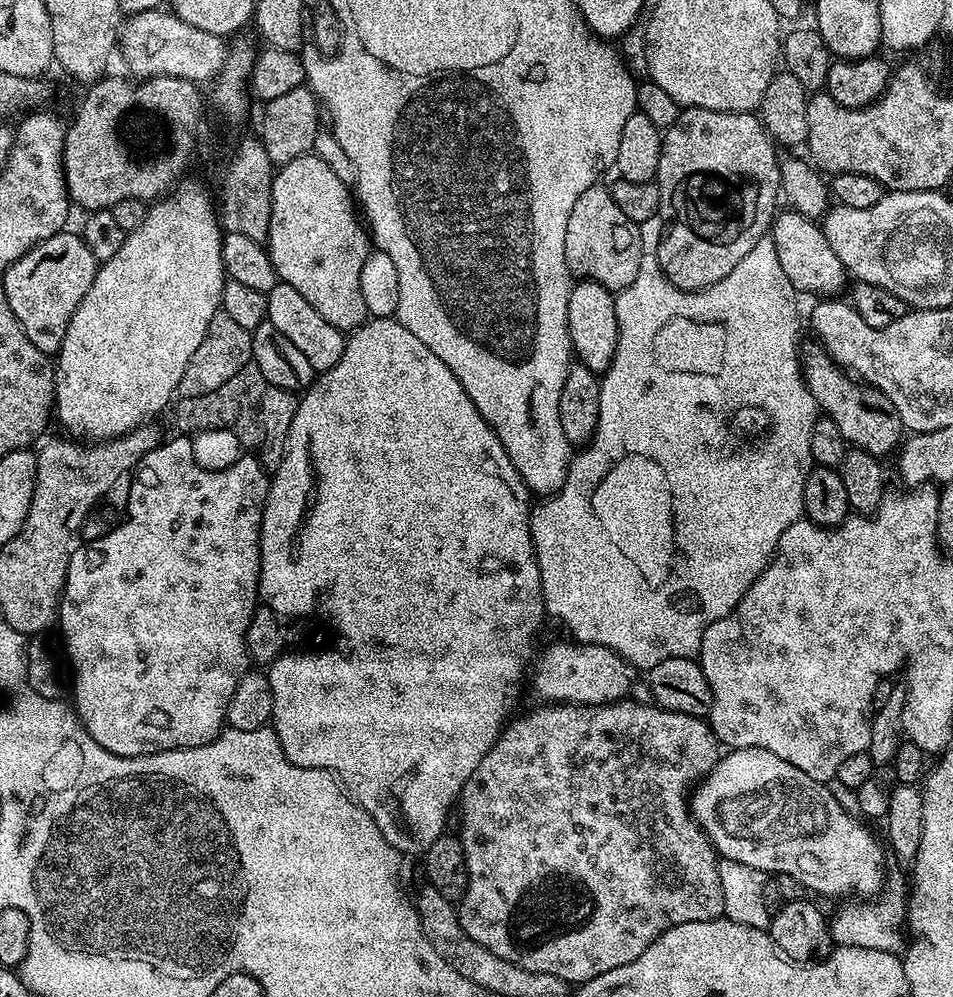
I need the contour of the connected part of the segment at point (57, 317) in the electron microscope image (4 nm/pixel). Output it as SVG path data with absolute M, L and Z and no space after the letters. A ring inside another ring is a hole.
M65 230L35 244L4 271L2 290L26 338L30 338L38 350L49 354L59 352L70 318L74 310L78 310L86 290L90 290L97 267L98 261L90 254L83 235L76 233L75 236L71 230Z

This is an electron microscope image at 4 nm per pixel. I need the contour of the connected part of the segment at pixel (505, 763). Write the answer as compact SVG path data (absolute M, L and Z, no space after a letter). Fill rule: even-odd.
M625 698L611 704L566 704L563 702L548 702L544 708L536 708L533 712L528 712L524 720L516 720L507 725L496 739L495 746L478 762L478 770L470 774L470 778L464 783L464 788L458 797L458 808L464 811L464 832L462 831L462 843L466 854L466 866L468 867L468 889L463 900L459 901L458 911L460 914L460 925L482 946L494 950L499 956L505 956L507 960L512 960L516 964L534 966L537 972L555 972L557 974L567 974L569 977L580 976L579 978L591 978L599 972L609 972L614 970L623 962L634 962L638 954L642 954L654 941L659 938L667 928L678 926L682 922L698 922L699 920L718 920L724 916L724 903L722 902L722 882L718 878L718 866L720 860L716 847L710 842L710 838L700 828L700 823L692 817L690 811L689 793L693 791L694 782L699 782L711 772L714 765L720 761L722 755L722 745L709 721L702 716L691 716L681 712L672 712L669 708L661 708L655 703L639 704L633 698Z

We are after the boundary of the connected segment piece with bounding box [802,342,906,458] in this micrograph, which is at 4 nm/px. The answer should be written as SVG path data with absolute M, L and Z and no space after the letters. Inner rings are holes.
M805 343L802 348L802 371L817 405L838 422L838 430L842 430L849 445L863 448L877 458L884 458L887 452L895 453L906 432L896 401L881 388L869 386L849 375L828 355L823 344L811 343Z

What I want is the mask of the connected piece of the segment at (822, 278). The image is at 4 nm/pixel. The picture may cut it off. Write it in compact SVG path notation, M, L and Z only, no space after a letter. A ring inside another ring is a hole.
M795 210L781 211L773 219L770 235L778 250L778 260L782 262L782 270L786 270L786 278L797 288L808 292L824 292L820 294L836 294L844 284L846 269L842 258L834 254L830 242L826 242L823 227L817 221L806 218Z

